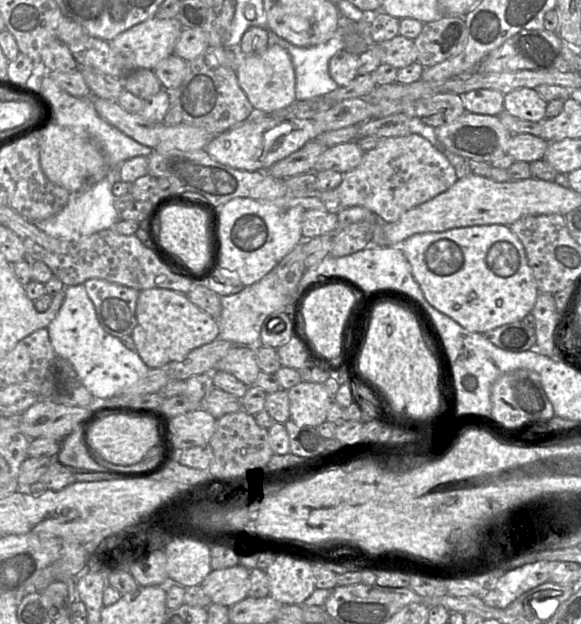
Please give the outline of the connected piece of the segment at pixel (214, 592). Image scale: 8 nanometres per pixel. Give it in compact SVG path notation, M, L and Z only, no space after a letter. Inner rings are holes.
M240 564L212 570L200 585L211 602L231 607L248 597L250 570Z

